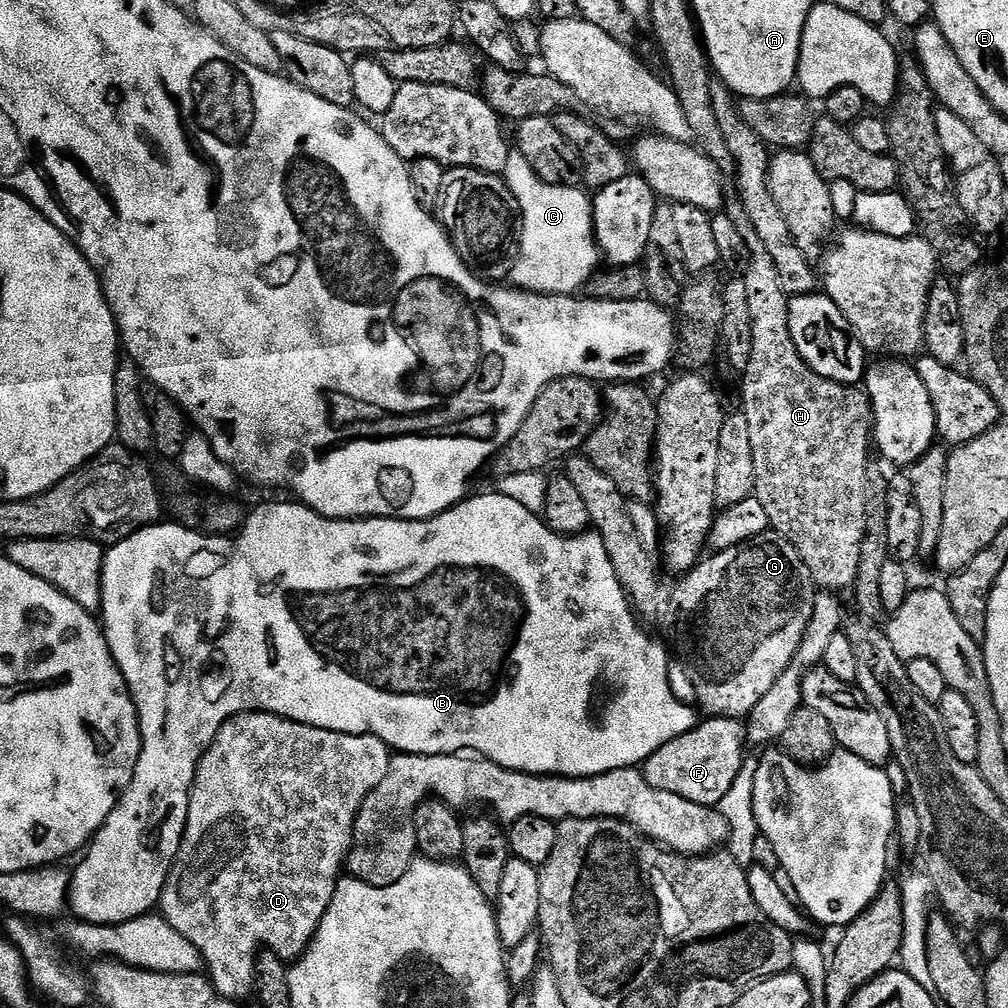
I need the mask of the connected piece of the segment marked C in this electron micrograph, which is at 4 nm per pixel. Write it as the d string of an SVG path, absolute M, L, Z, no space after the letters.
M515 150L509 151L508 161L502 173L508 189L514 194L519 219L522 221L522 231L519 233L520 254L512 268L511 283L517 289L535 292L537 294L576 294L587 285L597 267L596 256L598 247L593 233L593 205L587 191L579 192L579 187L563 188L557 184L547 184L540 180L538 174L522 158L522 154Z

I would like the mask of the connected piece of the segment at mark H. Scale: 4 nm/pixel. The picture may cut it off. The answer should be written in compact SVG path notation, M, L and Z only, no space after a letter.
M746 218L736 220L736 228L740 232L740 237L744 239L745 249L750 253L746 260L748 273L743 273L742 278L746 282L746 298L750 306L750 322L752 323L752 337L754 346L750 354L748 367L743 369L744 376L744 408L742 415L746 422L750 422L750 447L754 450L754 478L756 479L755 495L758 502L762 502L762 507L768 515L769 525L779 535L785 536L792 545L802 554L810 574L816 580L817 585L824 590L841 590L840 588L851 589L858 578L858 566L860 565L860 555L862 554L862 538L864 537L864 527L866 526L866 470L870 463L868 448L874 444L874 421L872 419L872 404L868 401L868 393L863 387L851 384L839 384L830 378L822 378L812 369L798 354L798 346L794 346L794 338L790 334L790 314L788 313L789 296L782 290L782 282L778 278L778 270L774 270L774 258L766 254L766 246L762 246L762 238L754 230L752 223Z

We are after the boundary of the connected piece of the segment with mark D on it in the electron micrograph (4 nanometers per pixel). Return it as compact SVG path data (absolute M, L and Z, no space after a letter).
M241 712L238 716L231 716L218 730L216 741L206 750L196 771L190 794L186 830L178 854L172 863L170 874L166 878L166 886L162 890L158 905L159 915L163 916L166 922L170 922L174 930L178 930L200 951L203 967L218 990L218 994L237 1002L243 1002L247 996L253 995L256 982L256 957L262 950L278 954L285 962L295 962L310 946L334 898L336 882L341 879L345 871L348 853L352 851L352 835L354 834L354 822L358 818L358 810L362 810L362 802L366 802L374 786L378 786L378 782L386 778L389 759L388 745L383 744L377 736L371 734L359 736L353 732L322 730L287 720L281 716L271 716L269 712Z

